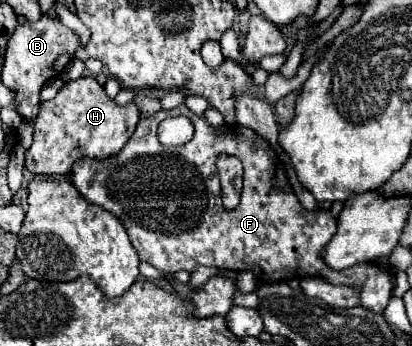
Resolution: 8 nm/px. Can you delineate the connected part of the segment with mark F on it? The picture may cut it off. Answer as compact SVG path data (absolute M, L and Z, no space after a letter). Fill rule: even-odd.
M179 105L175 109L163 109L151 117L145 117L139 121L137 131L127 141L127 145L109 159L97 161L97 159L85 159L77 161L71 169L71 183L75 189L89 201L95 203L107 211L111 211L125 227L137 255L141 261L151 263L163 273L177 273L177 271L189 271L193 273L199 265L211 265L217 269L229 269L229 271L251 271L257 281L263 283L277 283L277 281L291 281L307 275L321 275L327 281L335 285L353 285L361 287L361 305L373 313L383 313L391 299L393 289L393 275L389 269L375 265L375 263L359 263L355 267L349 267L345 271L333 271L329 269L321 259L321 249L331 241L331 237L337 231L337 219L329 211L307 211L299 199L295 197L291 183L285 175L285 167L279 161L275 149L257 133L243 125L221 125L219 129L207 125L207 119L203 115L195 115L185 105ZM185 115L195 125L195 137L183 145L183 147L163 147L157 139L157 125L165 117ZM221 153L235 155L241 159L245 167L245 181L243 181L243 193L241 203L233 211L225 211L221 203L221 187L219 187L219 175L215 161Z

